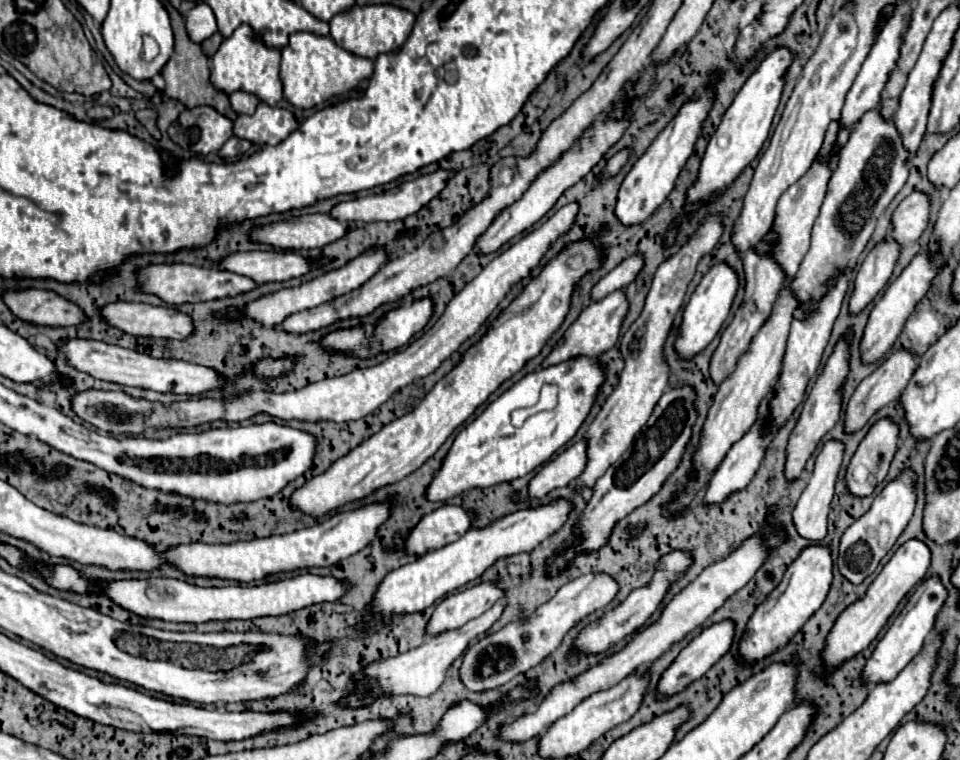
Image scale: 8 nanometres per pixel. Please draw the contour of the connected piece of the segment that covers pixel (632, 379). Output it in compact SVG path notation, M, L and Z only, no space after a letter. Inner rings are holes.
M706 216L702 226L690 238L690 242L684 244L676 256L672 256L670 260L666 260L658 268L642 314L628 328L628 332L622 336L620 352L622 352L622 358L624 358L626 366L624 366L624 372L620 376L618 388L608 396L608 400L604 402L602 410L598 412L598 416L594 418L594 422L590 424L590 428L584 436L584 440L588 444L588 448L586 448L586 460L588 462L586 462L586 468L584 468L582 476L578 476L578 486L580 488L592 488L596 484L596 480L602 478L604 472L626 452L626 448L630 448L630 444L634 442L634 436L638 434L638 430L650 418L650 412L654 410L654 404L666 392L670 370L664 364L662 346L664 346L666 336L672 328L674 316L684 302L686 288L688 288L688 284L690 284L690 280L696 272L696 266L698 266L700 258L704 254L712 252L714 246L718 244L720 236L722 236L722 224L720 222L722 222L720 216Z

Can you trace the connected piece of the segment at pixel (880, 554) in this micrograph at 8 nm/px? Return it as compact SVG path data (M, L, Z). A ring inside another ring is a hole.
M904 470L902 476L898 476L894 482L884 486L884 490L874 498L870 510L860 516L840 538L838 546L838 560L836 568L842 574L842 578L850 580L852 584L862 584L864 578L876 572L880 560L890 552L898 536L904 532L906 524L912 518L914 504L916 504L916 494L914 494L914 482L916 474L912 470Z

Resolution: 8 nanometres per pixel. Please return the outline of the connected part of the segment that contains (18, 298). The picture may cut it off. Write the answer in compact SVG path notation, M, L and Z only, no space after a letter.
M4 290L2 300L18 318L40 326L76 326L84 320L76 304L50 290Z

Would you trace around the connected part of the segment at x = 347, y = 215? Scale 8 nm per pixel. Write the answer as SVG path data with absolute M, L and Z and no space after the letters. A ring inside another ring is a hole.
M438 170L434 174L426 174L426 176L418 176L410 182L404 182L400 184L398 188L394 190L386 190L382 194L372 194L372 196L364 196L364 198L354 198L354 200L348 200L348 202L338 202L332 210L330 210L330 216L334 216L336 220L340 222L378 222L378 220L386 220L386 222L392 222L392 220L402 220L410 214L416 214L422 206L426 206L446 184L446 180L452 176L454 172L446 172L446 170Z

